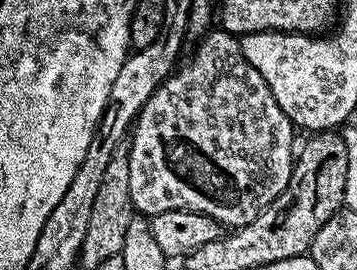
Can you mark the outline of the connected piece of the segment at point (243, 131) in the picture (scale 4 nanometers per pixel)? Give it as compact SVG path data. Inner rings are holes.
M212 29L198 40L196 47L196 57L207 60L196 71L183 66L172 71L139 111L138 130L147 132L139 143L143 152L135 159L136 168L129 168L127 175L139 191L146 189L147 179L156 179L163 194L164 211L200 211L213 216L224 228L244 227L285 189L291 176L297 131L291 118L277 105L269 85L265 85L265 77L245 61L239 39L230 31Z

